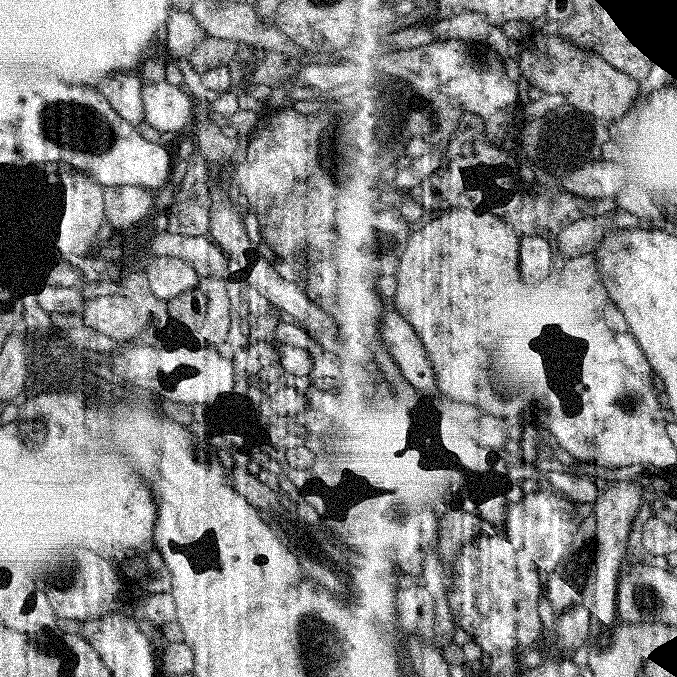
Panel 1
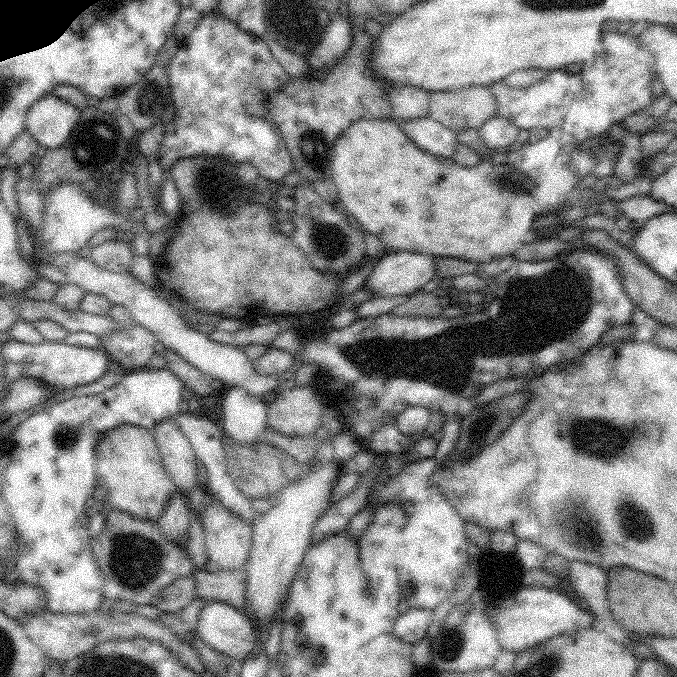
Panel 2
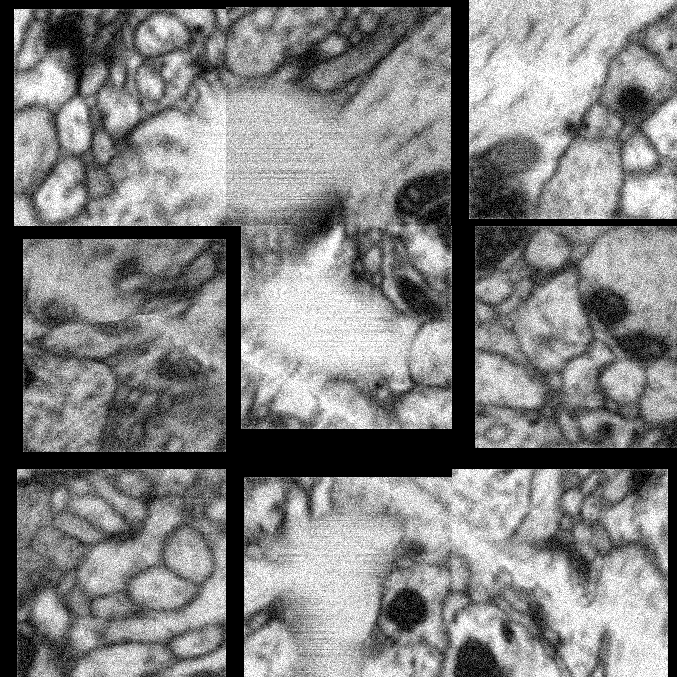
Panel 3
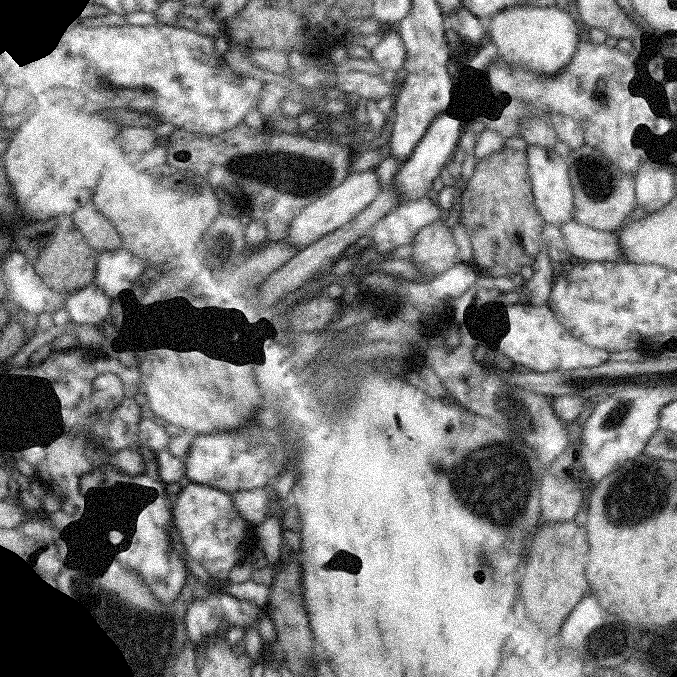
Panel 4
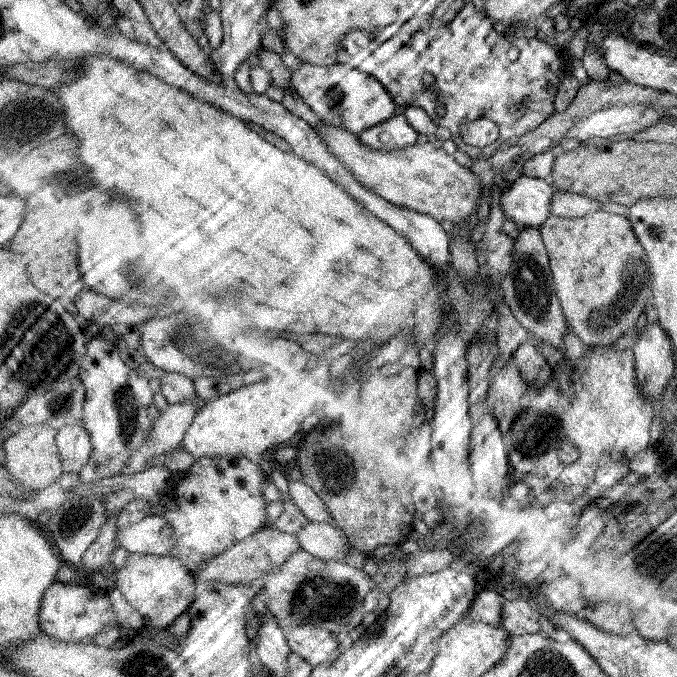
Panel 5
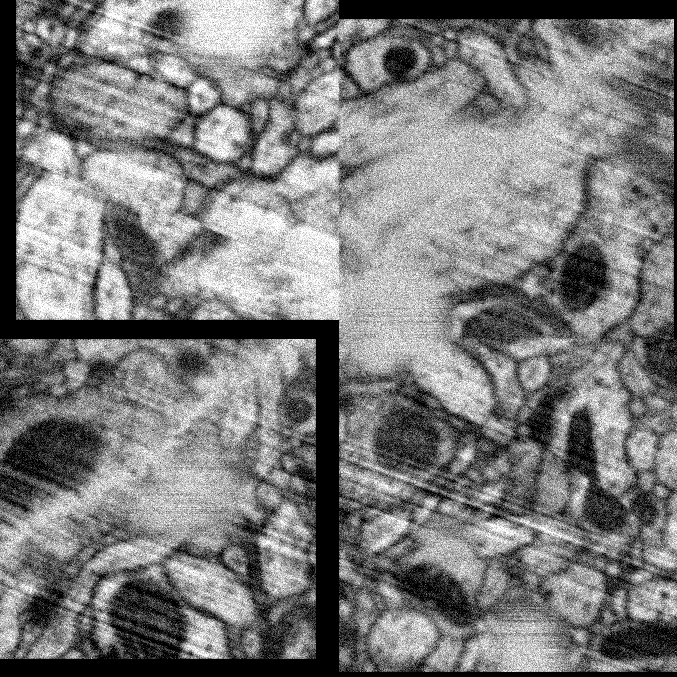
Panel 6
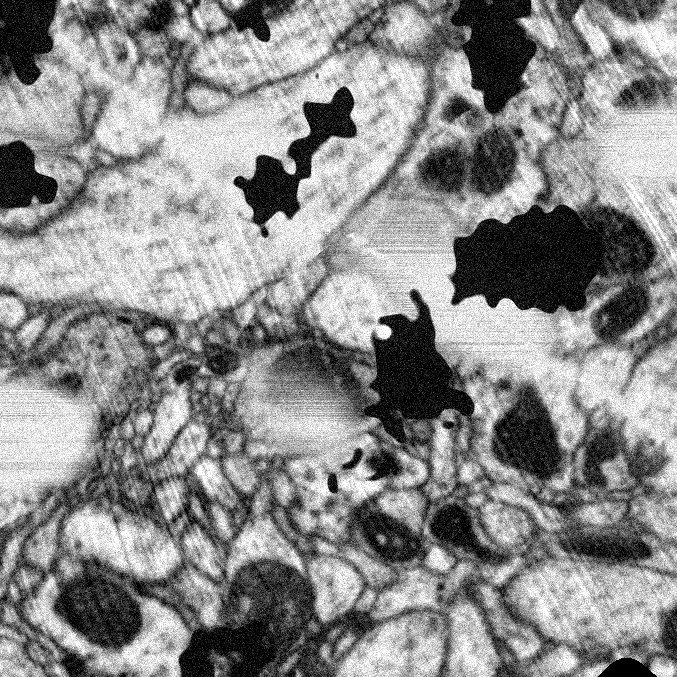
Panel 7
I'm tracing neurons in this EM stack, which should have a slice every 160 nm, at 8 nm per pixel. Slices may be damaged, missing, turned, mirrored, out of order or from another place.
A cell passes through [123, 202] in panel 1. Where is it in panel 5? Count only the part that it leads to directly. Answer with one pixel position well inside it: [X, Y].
[323, 541]

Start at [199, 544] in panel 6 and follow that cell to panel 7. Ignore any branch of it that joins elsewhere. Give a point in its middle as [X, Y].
[168, 499]

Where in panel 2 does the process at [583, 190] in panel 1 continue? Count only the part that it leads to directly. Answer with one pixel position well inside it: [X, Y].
[336, 39]

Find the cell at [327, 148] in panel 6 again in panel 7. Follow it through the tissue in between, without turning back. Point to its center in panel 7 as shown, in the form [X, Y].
[204, 98]

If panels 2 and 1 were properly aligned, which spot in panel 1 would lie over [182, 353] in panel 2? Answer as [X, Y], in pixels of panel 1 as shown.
[203, 187]

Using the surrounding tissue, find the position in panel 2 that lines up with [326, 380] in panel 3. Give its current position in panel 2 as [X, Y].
[297, 429]

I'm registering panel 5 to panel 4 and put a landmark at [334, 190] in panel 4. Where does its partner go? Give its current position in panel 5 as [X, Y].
[501, 428]

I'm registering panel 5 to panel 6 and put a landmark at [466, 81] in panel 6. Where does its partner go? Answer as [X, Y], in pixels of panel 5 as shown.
[266, 104]

